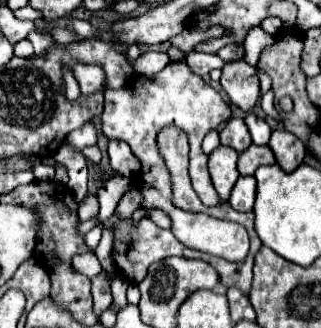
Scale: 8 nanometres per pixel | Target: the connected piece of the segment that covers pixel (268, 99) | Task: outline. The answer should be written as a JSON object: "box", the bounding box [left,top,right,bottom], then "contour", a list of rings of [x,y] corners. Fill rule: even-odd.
{"box":[260,89,280,119],"contour":[[[272,89],[262,95],[260,103],[262,103],[262,109],[266,111],[266,115],[270,115],[270,117],[274,117],[274,119],[280,119],[280,113],[274,109],[274,93],[272,93]]]}

